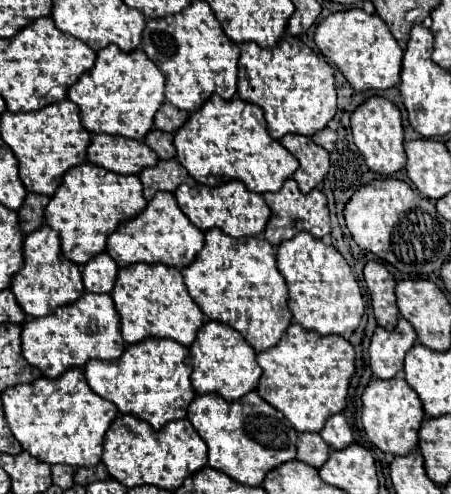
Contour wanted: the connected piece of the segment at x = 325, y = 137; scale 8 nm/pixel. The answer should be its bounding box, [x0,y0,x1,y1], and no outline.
[313,128,337,152]

